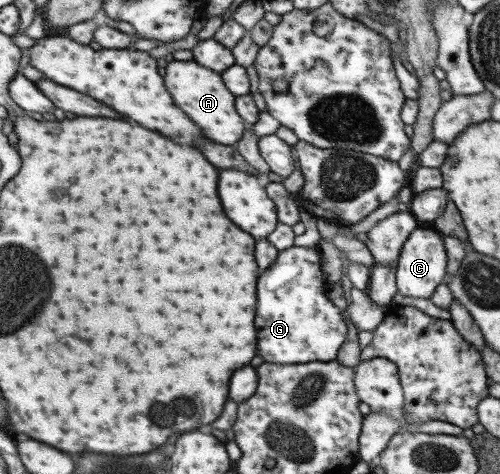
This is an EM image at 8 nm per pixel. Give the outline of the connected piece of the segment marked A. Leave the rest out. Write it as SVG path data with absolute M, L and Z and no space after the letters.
M173 59L168 62L165 70L165 77L162 82L167 87L177 106L185 110L185 114L203 130L203 134L217 144L225 146L234 145L241 140L246 122L236 111L234 100L236 96L225 86L219 73L209 70L201 63L193 59L188 61L179 61Z

